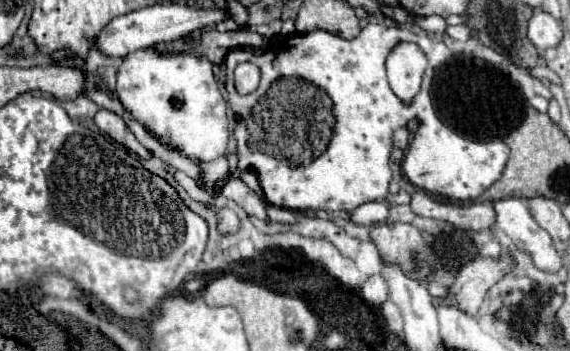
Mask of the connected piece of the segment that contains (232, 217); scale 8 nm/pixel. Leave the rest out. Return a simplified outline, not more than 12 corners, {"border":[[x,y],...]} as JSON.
{"border":[[217,208],[221,236],[239,230],[239,218],[231,208]]}

